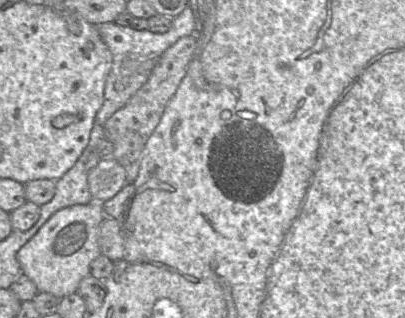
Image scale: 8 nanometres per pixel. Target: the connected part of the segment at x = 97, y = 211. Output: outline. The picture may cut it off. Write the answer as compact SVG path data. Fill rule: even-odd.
M98 202L69 206L51 215L17 252L22 273L35 283L39 292L47 292L58 298L76 293L81 280L91 275L92 261L101 254L98 232L104 218L102 204Z

